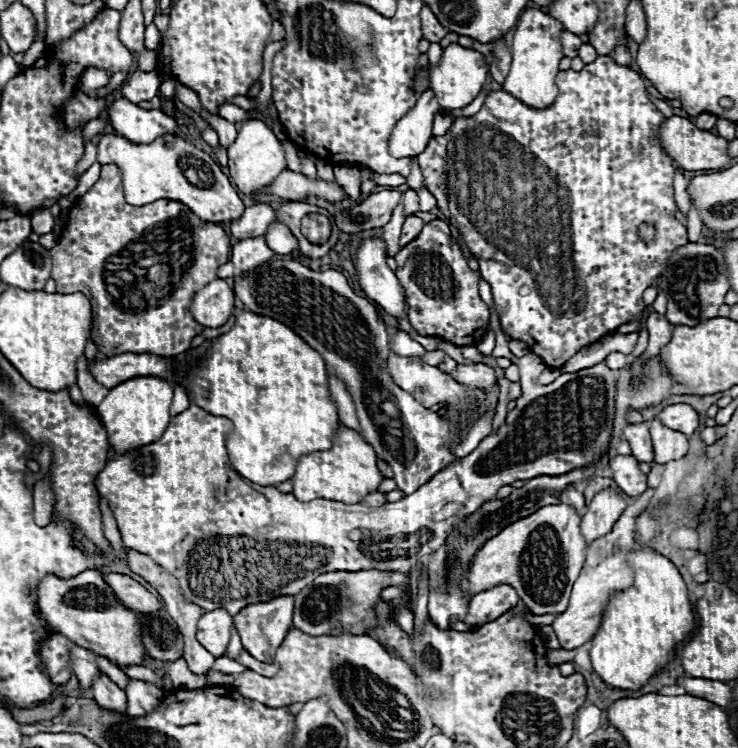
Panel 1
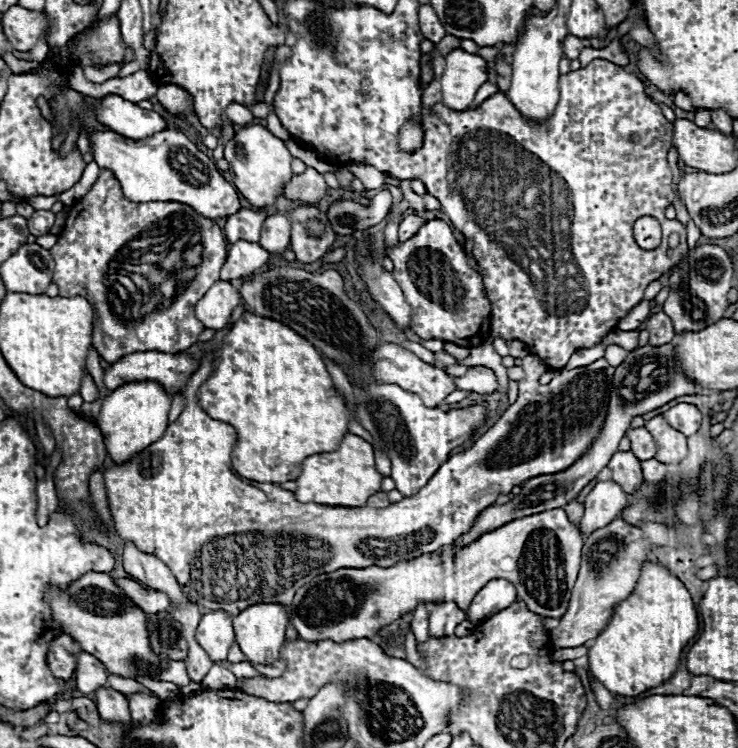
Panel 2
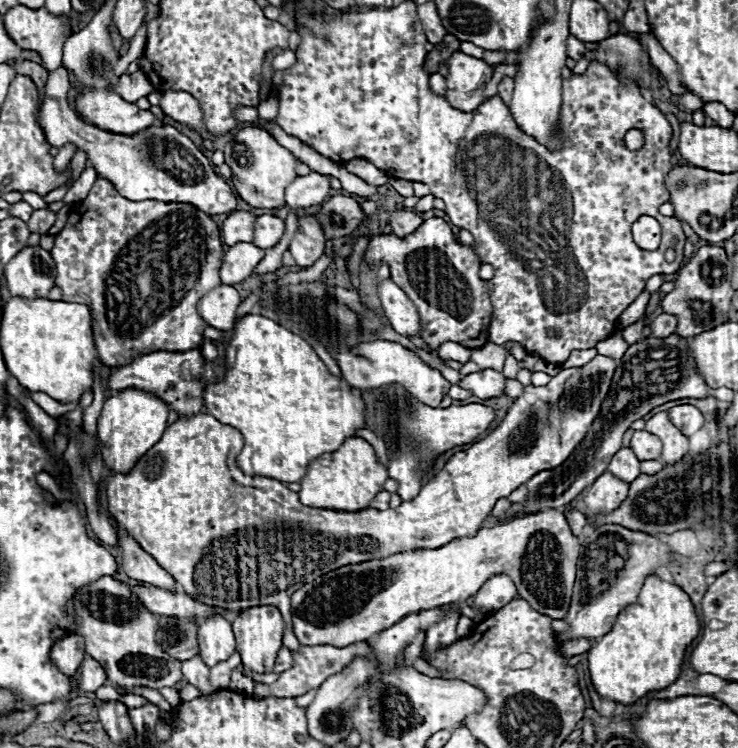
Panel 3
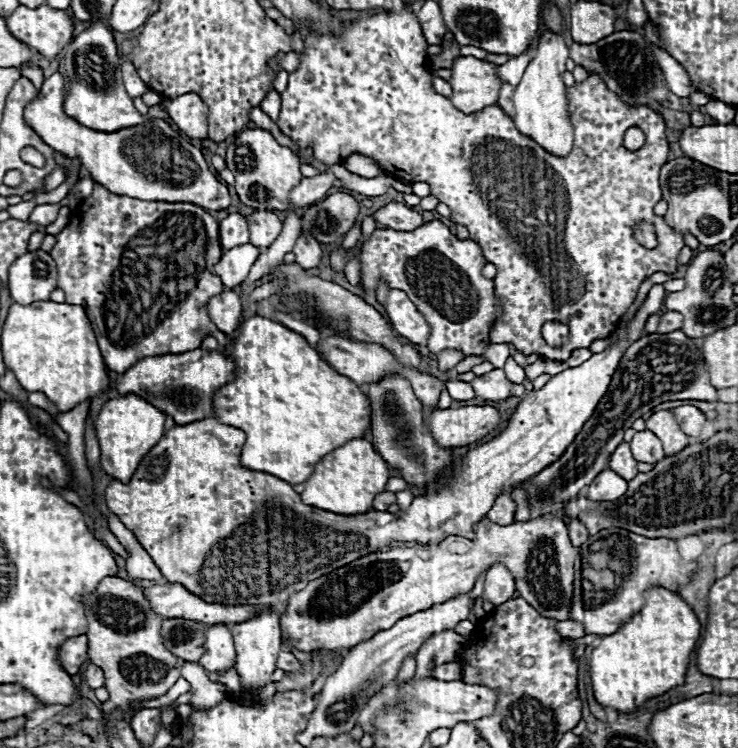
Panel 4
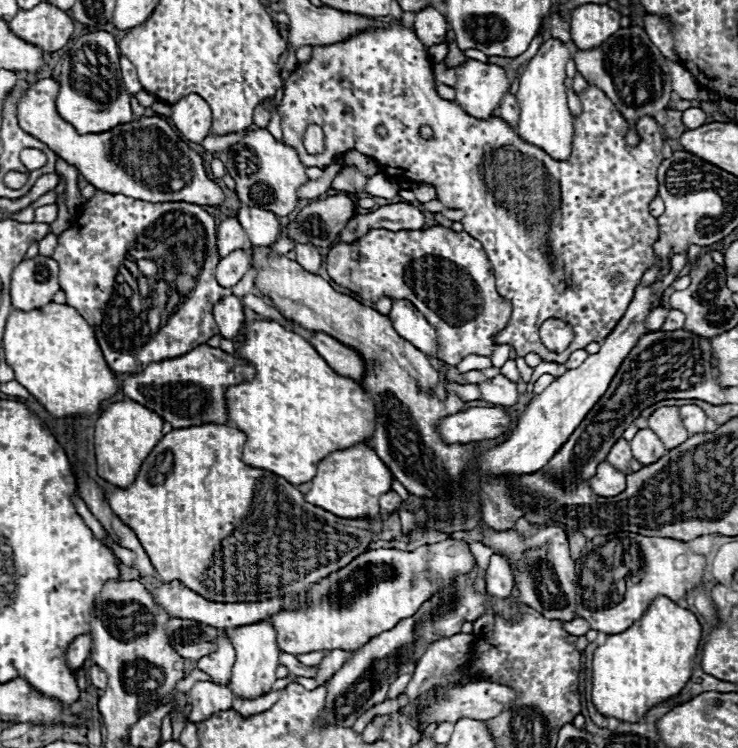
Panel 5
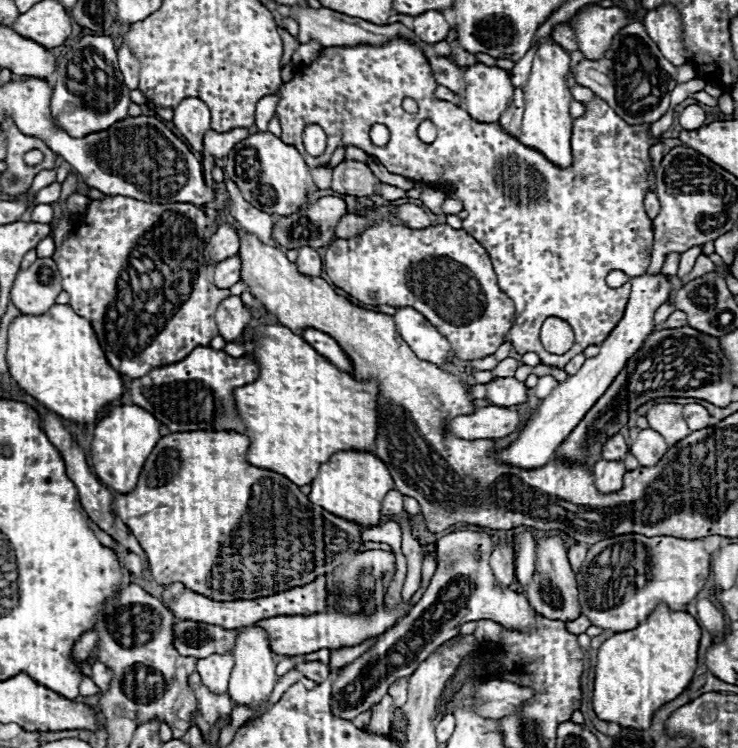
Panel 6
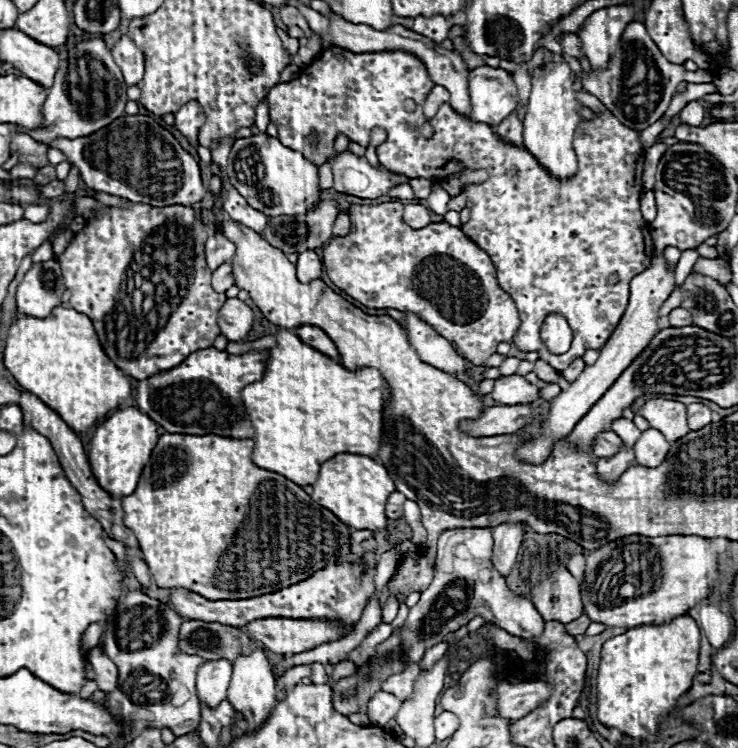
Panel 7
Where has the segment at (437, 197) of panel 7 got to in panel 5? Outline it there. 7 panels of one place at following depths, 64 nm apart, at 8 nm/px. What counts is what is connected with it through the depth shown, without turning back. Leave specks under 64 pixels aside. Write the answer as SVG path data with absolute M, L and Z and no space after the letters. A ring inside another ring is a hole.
M416 184L412 188L412 192L416 194L416 198L420 202L428 202L428 200L434 200L436 198L436 190L430 186L430 184Z

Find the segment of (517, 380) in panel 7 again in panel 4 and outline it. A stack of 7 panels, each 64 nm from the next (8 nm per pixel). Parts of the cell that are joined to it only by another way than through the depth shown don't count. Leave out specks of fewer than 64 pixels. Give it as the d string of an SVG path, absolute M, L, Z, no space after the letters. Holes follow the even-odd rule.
M492 370L484 376L476 376L470 386L474 388L478 398L500 402L510 396L510 380L506 380L502 370Z

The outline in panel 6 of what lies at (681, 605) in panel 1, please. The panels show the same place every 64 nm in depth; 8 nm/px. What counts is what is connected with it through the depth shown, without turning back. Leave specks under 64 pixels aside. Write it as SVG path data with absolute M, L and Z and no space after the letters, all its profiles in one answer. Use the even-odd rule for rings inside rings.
M666 604L640 622L634 630L618 632L598 648L594 678L594 710L600 720L616 722L628 728L646 730L652 714L666 702L680 696L696 670L696 652L700 626L696 618L682 610L670 610Z

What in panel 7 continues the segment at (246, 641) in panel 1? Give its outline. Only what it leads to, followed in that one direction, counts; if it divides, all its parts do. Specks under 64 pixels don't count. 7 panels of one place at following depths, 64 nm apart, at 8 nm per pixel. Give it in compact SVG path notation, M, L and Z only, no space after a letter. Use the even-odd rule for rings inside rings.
M262 646L254 648L250 654L240 654L234 660L234 672L232 672L232 680L228 686L228 700L232 702L234 710L244 714L244 722L246 722L246 730L254 732L256 728L260 728L264 724L264 720L270 716L272 706L276 706L276 678L272 674L272 666L266 658L266 652Z

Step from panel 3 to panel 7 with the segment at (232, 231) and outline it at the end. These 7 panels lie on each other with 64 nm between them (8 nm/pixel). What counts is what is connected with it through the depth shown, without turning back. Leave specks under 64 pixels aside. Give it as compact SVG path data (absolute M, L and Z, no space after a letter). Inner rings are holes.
M216 232L206 240L206 262L210 270L216 270L216 266L232 260L236 254L234 242L230 242L222 232Z

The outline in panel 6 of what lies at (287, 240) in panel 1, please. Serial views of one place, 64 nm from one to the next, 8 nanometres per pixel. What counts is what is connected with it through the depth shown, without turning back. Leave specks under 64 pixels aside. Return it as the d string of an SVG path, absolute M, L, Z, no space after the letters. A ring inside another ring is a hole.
M226 180L226 190L230 194L230 214L234 216L236 224L242 230L246 230L248 234L254 234L260 242L270 244L272 242L272 228L274 228L272 214L264 214L262 210L248 206L248 202L244 202L244 198L240 198L238 186L232 180Z

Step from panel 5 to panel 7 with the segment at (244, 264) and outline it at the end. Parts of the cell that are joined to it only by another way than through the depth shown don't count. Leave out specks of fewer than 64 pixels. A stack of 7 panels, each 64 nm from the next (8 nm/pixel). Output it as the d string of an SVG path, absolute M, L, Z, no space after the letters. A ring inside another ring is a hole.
M224 262L212 272L212 288L216 292L226 292L230 286L234 286L234 274L232 274L232 264Z

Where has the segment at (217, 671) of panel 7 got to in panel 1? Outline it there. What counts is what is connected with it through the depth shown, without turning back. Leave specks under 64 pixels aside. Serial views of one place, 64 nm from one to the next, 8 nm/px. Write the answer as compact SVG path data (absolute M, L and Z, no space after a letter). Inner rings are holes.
M224 608L204 612L202 618L198 620L198 640L212 656L220 658L226 652L230 640L230 628L232 628L232 616Z

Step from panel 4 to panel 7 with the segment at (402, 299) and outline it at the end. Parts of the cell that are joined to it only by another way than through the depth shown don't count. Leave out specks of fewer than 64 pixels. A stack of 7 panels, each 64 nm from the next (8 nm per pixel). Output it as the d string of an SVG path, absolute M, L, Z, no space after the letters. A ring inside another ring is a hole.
M404 312L402 328L406 330L412 348L418 352L418 356L424 362L428 362L448 374L464 376L466 360L460 358L460 354L452 348L452 344L444 336L440 336L432 326L428 326L416 314Z

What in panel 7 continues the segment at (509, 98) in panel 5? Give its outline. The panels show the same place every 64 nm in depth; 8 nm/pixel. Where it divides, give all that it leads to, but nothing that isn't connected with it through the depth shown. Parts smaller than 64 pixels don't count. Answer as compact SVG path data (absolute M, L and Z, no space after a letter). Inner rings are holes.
M520 104L516 106L516 110L504 118L498 126L496 126L496 134L506 140L506 142L512 142L516 146L522 146L522 122L518 118L518 112L520 112Z

